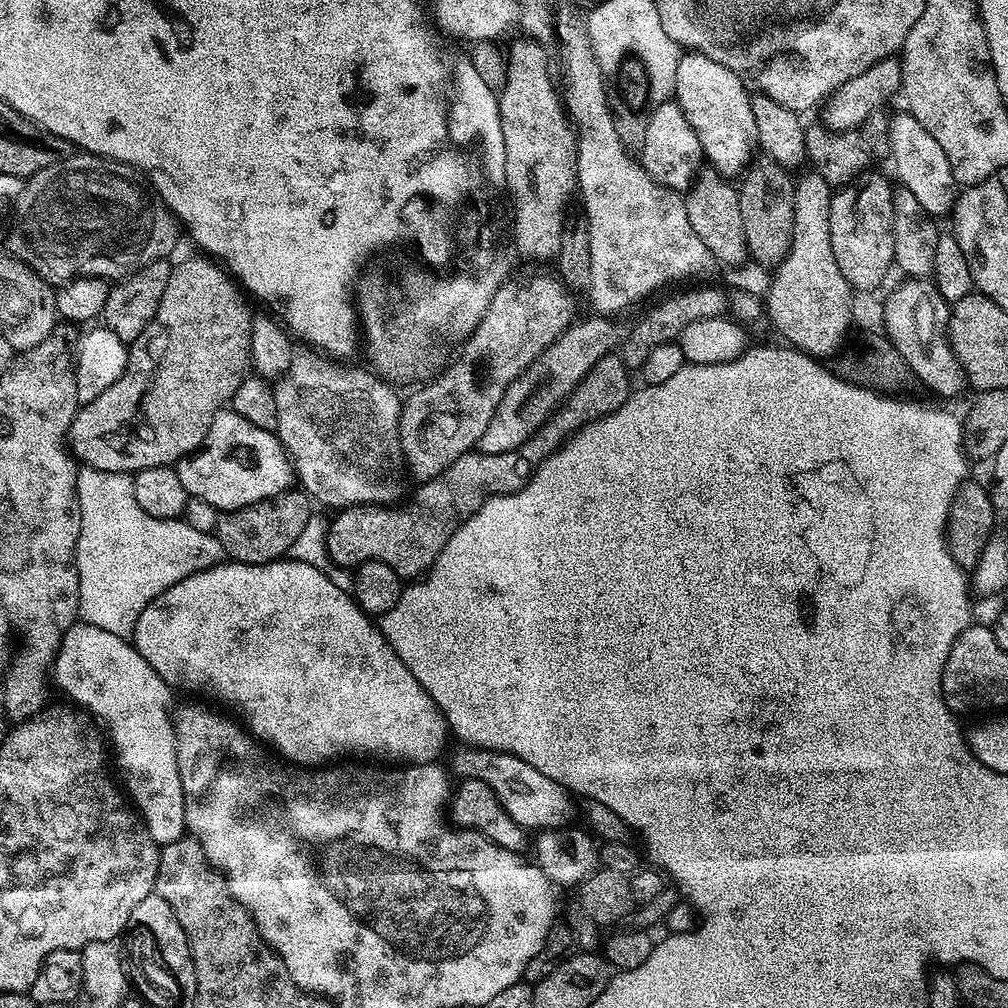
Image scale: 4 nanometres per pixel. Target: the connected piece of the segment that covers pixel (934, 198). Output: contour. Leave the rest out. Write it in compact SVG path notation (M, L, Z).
M911 114L891 117L890 144L892 146L891 163L896 163L895 179L904 183L903 191L909 196L918 198L922 210L926 210L933 218L941 218L956 207L958 185L950 162L946 158L946 150L926 134L926 130Z

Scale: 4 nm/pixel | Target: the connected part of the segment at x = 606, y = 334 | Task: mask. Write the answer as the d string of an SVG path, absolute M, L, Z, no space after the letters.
M588 314L585 320L577 319L518 379L510 382L506 394L502 394L502 402L498 402L498 410L494 410L494 418L490 418L490 426L486 426L486 434L482 434L479 451L506 454L506 450L518 450L518 446L526 443L551 418L553 412L567 401L568 395L584 381L590 370L594 370L598 361L613 355L621 347L626 328L612 320L615 319L604 314Z

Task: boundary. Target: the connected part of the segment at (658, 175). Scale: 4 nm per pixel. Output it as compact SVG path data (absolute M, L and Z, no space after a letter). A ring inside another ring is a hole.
M675 99L665 104L657 104L647 113L646 142L638 150L640 165L662 186L674 189L681 194L687 193L699 171L702 162L702 153L698 134L694 134L694 126L686 122L686 114L682 114L680 105Z

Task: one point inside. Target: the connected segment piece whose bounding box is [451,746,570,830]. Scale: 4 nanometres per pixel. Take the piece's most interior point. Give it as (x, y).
(536, 802)

